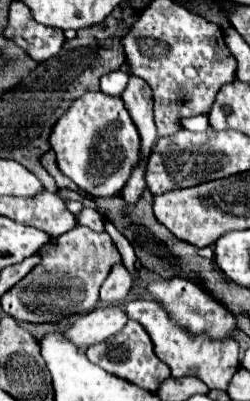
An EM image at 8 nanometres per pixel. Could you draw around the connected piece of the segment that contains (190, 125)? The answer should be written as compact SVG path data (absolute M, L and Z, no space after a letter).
M204 115L182 119L181 124L185 129L195 132L203 132L210 127L208 117Z

